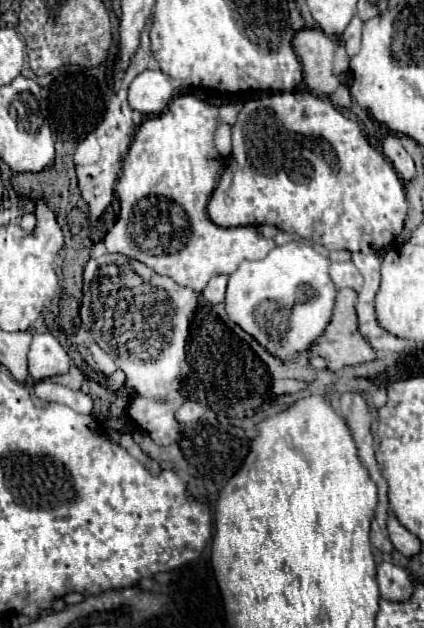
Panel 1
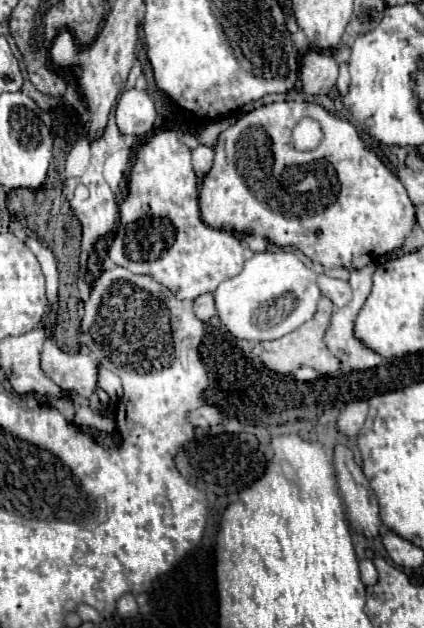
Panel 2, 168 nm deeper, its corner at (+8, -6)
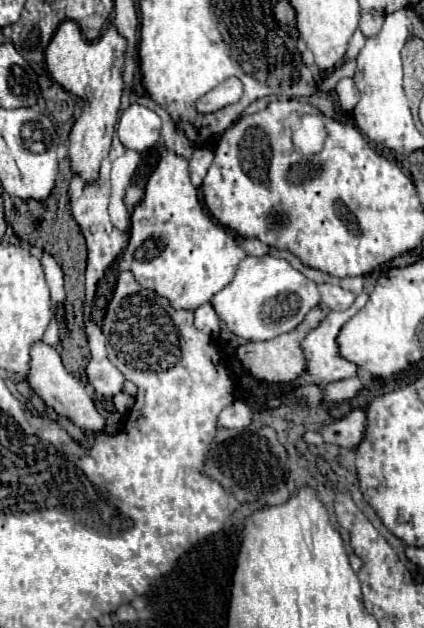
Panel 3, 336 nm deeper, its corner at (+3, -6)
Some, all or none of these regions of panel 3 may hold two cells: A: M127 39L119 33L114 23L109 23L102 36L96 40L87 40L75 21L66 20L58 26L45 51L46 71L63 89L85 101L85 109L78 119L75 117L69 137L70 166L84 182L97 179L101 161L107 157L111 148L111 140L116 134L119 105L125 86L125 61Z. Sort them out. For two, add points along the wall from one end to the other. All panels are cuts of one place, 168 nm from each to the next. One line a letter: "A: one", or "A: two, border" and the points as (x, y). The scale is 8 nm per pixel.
A: one

